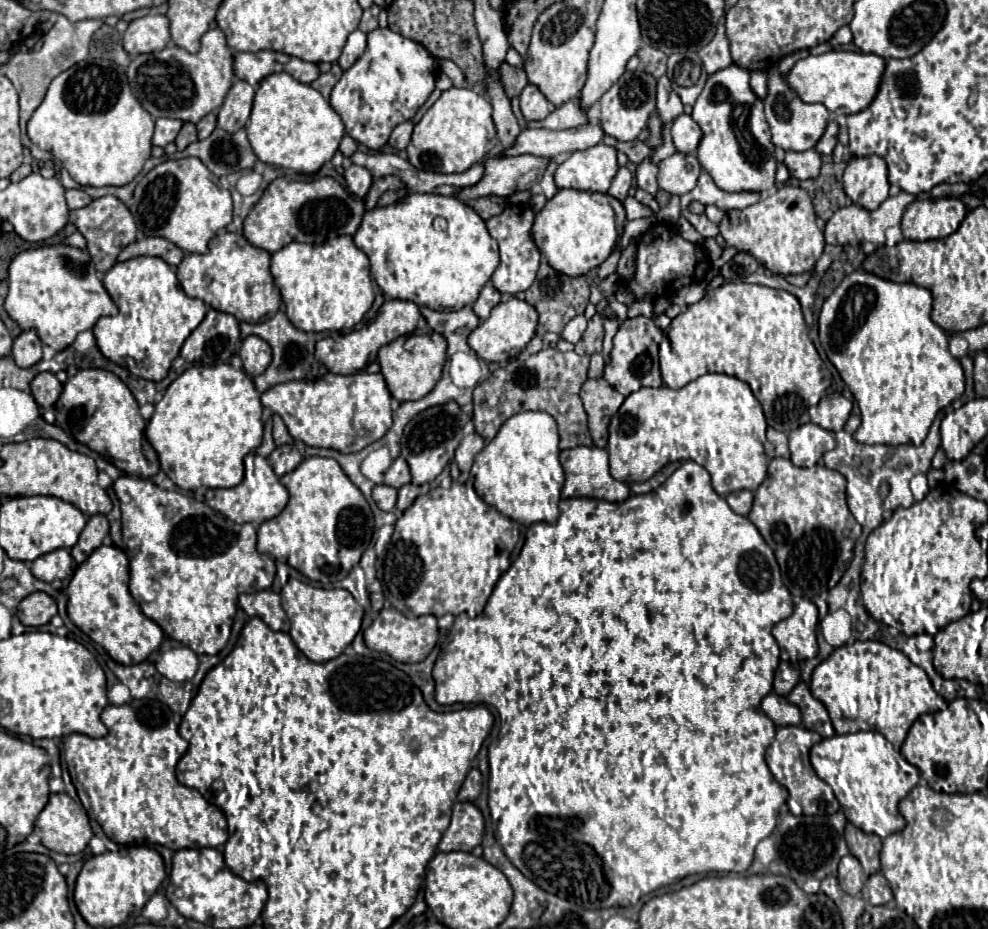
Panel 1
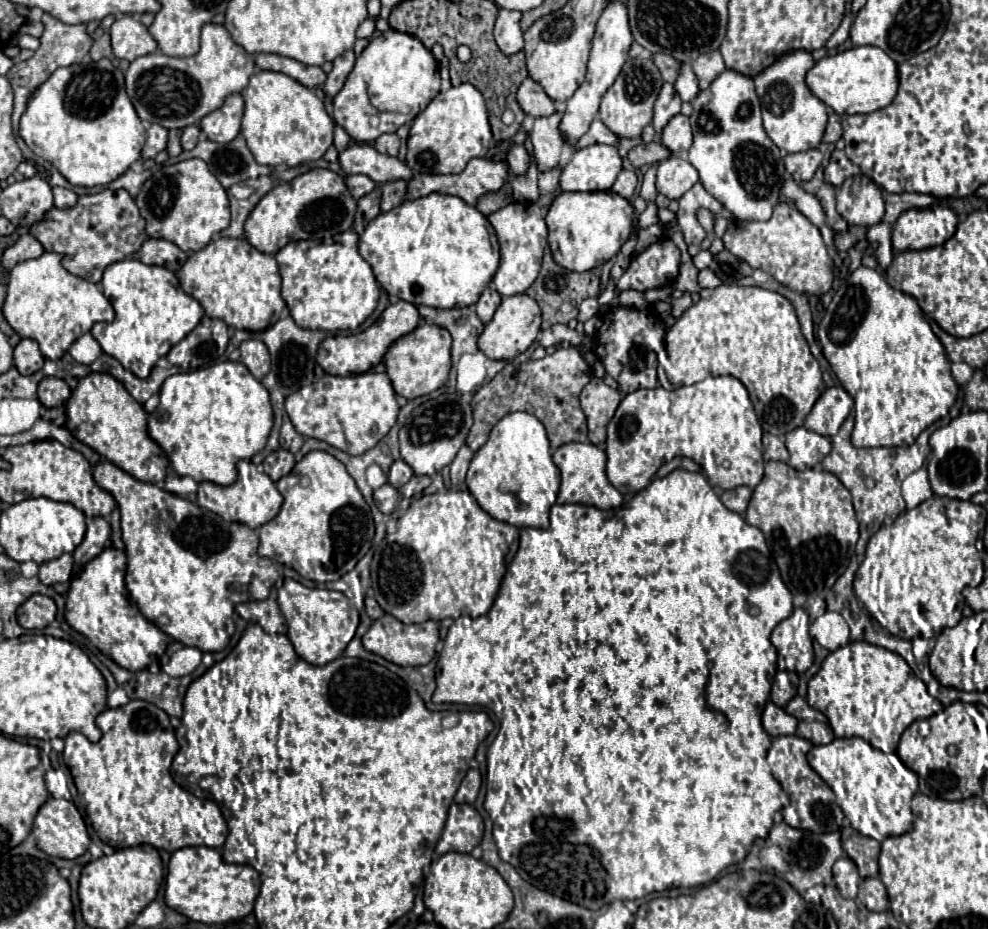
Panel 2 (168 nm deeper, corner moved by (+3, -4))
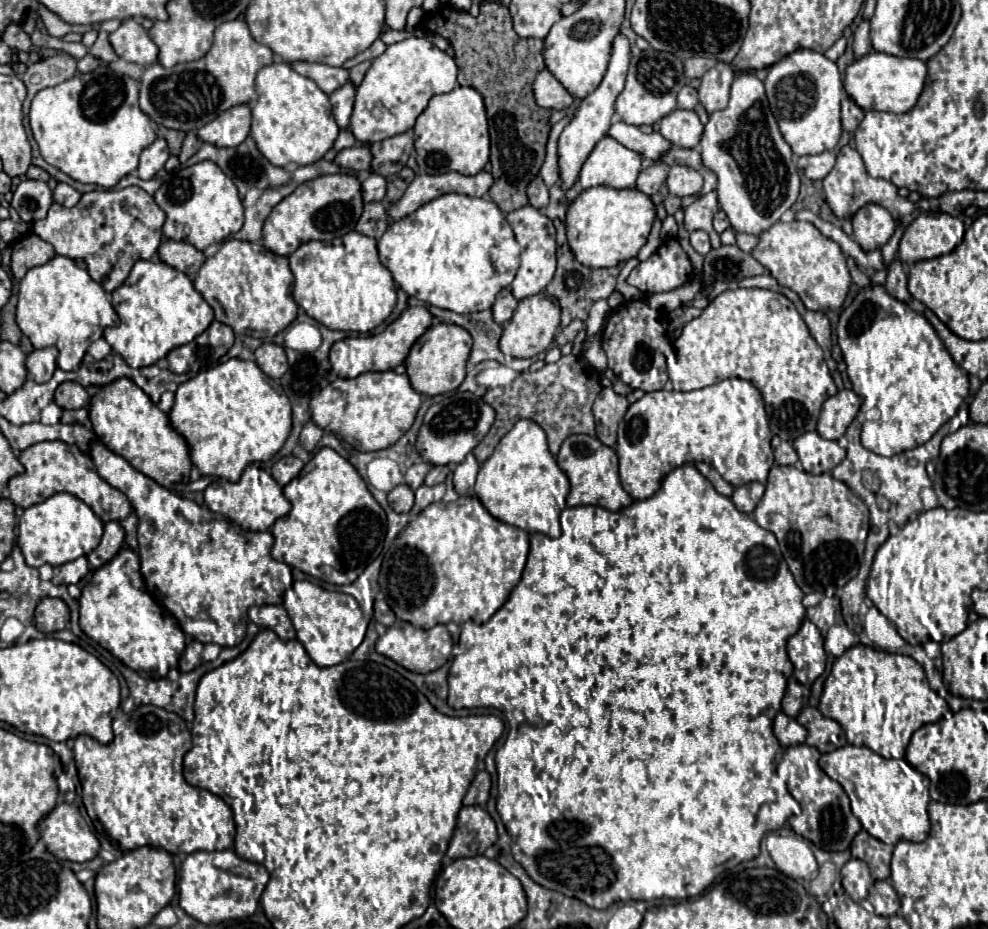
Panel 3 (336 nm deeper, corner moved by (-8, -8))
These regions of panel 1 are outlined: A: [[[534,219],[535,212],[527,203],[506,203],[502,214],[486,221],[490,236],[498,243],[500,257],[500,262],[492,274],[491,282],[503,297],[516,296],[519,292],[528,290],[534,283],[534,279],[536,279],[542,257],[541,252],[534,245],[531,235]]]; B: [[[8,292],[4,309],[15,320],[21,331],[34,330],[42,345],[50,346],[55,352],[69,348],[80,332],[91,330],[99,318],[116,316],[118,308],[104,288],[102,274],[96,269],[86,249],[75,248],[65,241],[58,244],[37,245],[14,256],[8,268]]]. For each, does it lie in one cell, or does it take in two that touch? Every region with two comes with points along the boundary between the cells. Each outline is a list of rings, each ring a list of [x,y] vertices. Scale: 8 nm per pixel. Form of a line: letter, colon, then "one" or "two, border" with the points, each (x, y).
A: one
B: one

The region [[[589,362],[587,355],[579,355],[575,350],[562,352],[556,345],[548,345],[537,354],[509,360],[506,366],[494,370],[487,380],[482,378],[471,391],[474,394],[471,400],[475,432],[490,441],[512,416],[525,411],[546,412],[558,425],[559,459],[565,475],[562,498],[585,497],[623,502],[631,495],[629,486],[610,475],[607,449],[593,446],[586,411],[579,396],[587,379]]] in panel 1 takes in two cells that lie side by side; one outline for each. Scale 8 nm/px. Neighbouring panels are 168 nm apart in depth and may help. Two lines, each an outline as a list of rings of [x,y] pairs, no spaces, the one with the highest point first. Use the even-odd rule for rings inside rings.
[[[548,345],[537,354],[509,360],[506,366],[494,370],[487,380],[482,378],[471,391],[474,394],[471,400],[475,432],[490,441],[512,416],[525,411],[541,411],[556,420],[561,450],[593,446],[586,411],[579,396],[587,379],[589,362],[587,355],[579,355],[575,350],[562,352],[556,345]]]
[[[578,446],[561,450],[559,459],[565,475],[564,487],[562,487],[561,493],[562,498],[585,497],[607,500],[607,502],[623,502],[631,495],[629,486],[610,475],[607,449],[596,446]]]

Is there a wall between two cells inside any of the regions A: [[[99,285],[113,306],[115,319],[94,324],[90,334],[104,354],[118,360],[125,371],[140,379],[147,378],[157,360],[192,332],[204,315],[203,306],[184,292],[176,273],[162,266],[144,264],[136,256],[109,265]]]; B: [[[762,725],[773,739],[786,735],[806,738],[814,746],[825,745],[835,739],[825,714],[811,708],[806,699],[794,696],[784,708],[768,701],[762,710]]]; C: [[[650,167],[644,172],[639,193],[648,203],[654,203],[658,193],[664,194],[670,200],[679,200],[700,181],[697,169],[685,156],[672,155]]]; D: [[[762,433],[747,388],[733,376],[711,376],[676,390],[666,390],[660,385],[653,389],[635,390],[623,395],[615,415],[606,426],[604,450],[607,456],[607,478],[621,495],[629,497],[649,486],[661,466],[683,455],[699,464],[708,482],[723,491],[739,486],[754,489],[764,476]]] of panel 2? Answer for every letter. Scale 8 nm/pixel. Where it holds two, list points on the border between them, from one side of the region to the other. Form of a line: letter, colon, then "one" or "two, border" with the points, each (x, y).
A: one
B: two, border (783, 709), (796, 719), (796, 734)
C: two, border (658, 163), (655, 173), (657, 193)
D: one

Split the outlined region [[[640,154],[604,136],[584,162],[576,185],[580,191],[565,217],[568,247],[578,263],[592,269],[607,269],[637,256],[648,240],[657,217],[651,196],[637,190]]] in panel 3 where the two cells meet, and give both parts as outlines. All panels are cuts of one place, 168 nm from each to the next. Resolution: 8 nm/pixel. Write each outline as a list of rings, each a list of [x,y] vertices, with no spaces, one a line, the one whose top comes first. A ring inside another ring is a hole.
[[[606,135],[584,162],[576,185],[580,190],[595,186],[635,188],[640,171],[640,154]]]
[[[595,186],[580,190],[565,217],[568,247],[578,263],[592,269],[607,269],[637,256],[648,240],[657,217],[656,203],[637,188]]]

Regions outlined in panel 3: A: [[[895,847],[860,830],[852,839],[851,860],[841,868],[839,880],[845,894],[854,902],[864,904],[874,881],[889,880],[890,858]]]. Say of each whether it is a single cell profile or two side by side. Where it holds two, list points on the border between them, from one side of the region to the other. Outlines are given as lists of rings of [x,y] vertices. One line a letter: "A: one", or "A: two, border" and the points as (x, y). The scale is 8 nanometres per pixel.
A: two, border (851, 857), (861, 859), (874, 880)

